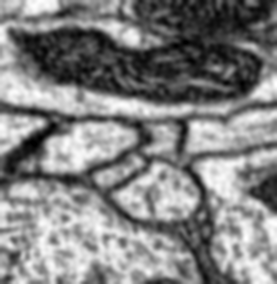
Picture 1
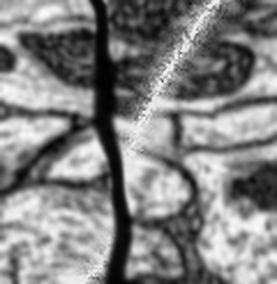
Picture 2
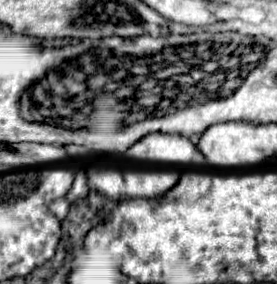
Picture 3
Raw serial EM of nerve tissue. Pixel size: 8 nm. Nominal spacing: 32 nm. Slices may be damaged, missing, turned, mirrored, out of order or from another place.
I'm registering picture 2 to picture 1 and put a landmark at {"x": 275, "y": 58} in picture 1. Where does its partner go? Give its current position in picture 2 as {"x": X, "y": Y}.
{"x": 270, "y": 52}

